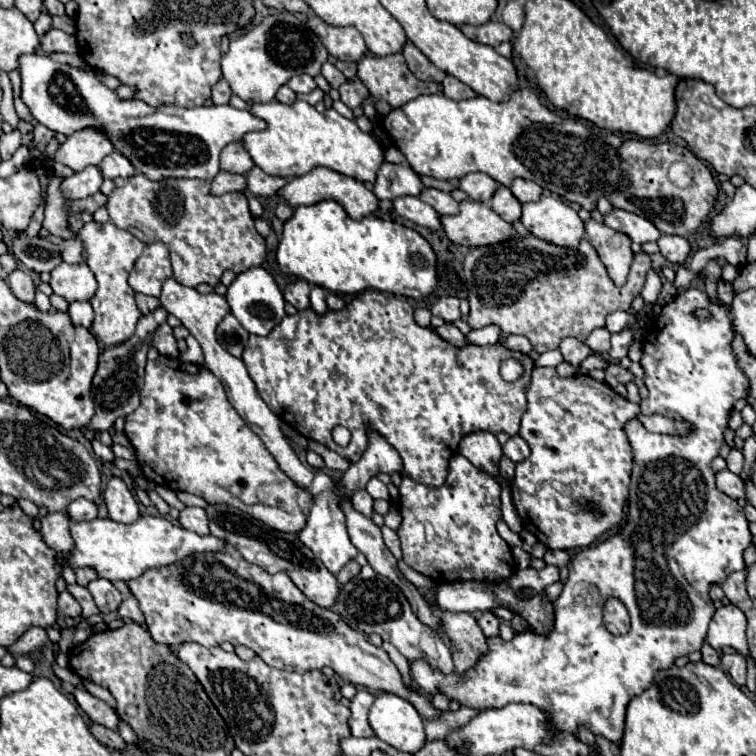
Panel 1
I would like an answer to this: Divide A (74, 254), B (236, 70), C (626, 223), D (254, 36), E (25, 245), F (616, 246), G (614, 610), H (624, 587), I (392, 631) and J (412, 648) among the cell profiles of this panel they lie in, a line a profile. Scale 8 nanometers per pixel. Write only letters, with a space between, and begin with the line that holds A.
A E
B D
C
F
G
H
I J

